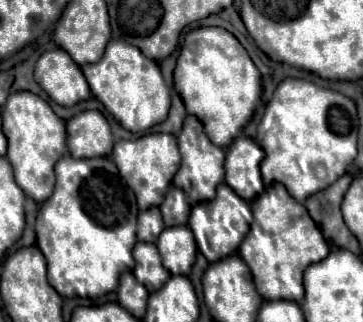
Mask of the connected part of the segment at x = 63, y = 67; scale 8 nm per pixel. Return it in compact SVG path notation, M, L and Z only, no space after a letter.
M61 48L49 50L37 60L35 80L49 98L61 106L75 106L77 102L91 98L91 90L81 68Z

